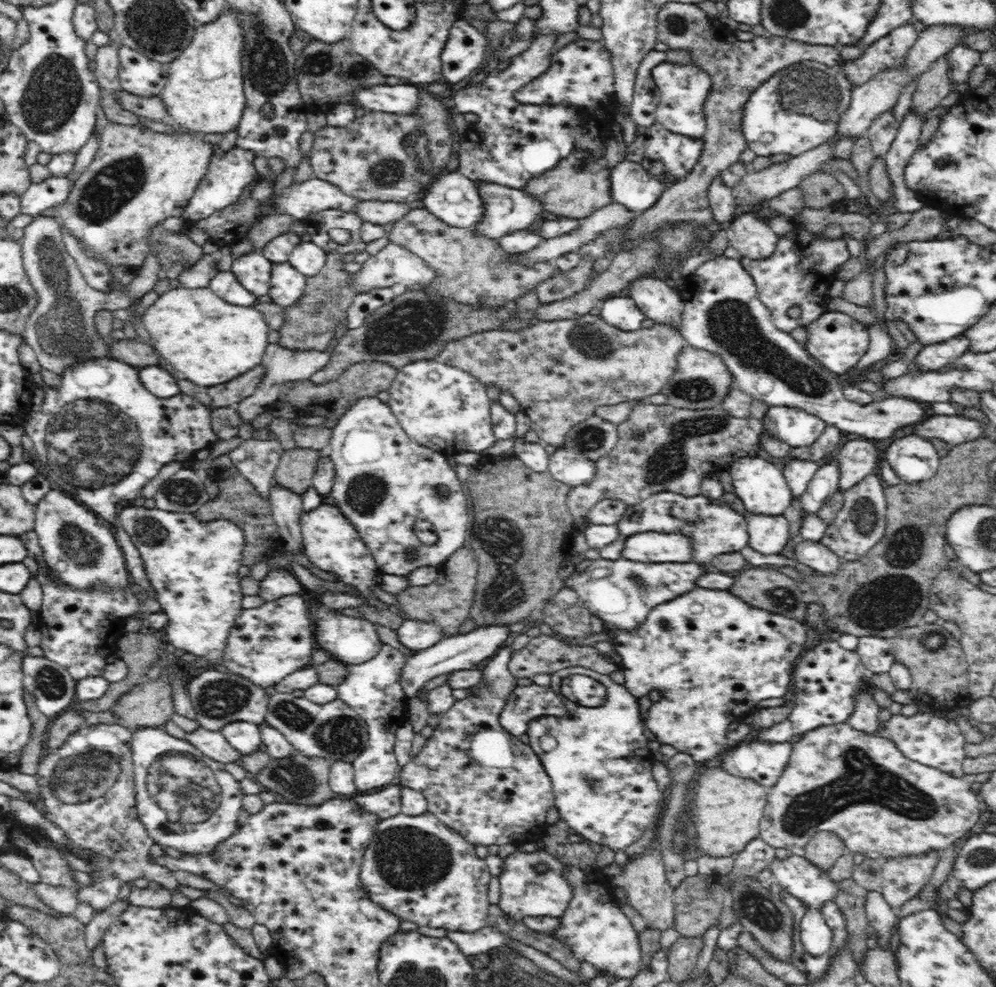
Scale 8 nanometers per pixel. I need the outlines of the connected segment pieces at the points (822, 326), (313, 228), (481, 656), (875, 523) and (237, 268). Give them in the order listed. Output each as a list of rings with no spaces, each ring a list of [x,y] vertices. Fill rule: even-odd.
[[[826,311],[818,320],[808,323],[805,328],[808,338],[803,345],[819,364],[834,374],[846,374],[866,354],[869,347],[869,329],[863,323],[842,312]]]
[[[328,209],[308,215],[300,220],[306,226],[306,233],[310,240],[323,248],[326,252],[334,251],[344,254],[358,254],[366,250],[365,243],[360,236],[360,227],[363,223],[355,212],[344,212],[337,209]],[[344,228],[351,237],[346,245],[338,244],[330,239],[328,230]]]
[[[488,626],[476,628],[468,633],[458,634],[442,639],[431,648],[416,651],[414,656],[407,658],[402,674],[402,685],[407,696],[410,698],[420,694],[423,685],[440,676],[457,670],[468,670],[481,667],[481,665],[499,652],[500,646],[511,640],[512,632],[508,626]]]
[[[878,474],[865,476],[852,488],[843,492],[843,506],[836,513],[835,520],[827,526],[825,536],[819,541],[833,555],[846,558],[848,562],[856,562],[870,548],[878,547],[887,536],[886,500],[882,494],[882,482]]]
[[[254,251],[234,258],[231,271],[246,290],[262,300],[267,299],[271,287],[272,265],[261,252]]]

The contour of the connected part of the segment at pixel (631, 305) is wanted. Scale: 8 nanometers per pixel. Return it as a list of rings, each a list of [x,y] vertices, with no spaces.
[[[608,297],[599,306],[601,319],[626,332],[641,329],[642,322],[646,319],[632,297]]]

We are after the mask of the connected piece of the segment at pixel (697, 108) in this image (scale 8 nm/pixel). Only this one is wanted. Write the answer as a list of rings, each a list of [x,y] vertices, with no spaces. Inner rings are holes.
[[[664,62],[653,69],[652,77],[660,89],[660,106],[656,110],[657,122],[670,132],[690,139],[702,139],[707,128],[704,102],[710,94],[711,81],[705,72],[692,64],[670,64]]]

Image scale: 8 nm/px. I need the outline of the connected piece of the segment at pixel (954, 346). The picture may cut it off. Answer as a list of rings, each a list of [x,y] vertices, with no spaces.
[[[958,335],[941,343],[924,345],[915,356],[915,369],[911,372],[939,371],[960,355],[968,353],[969,340]]]

